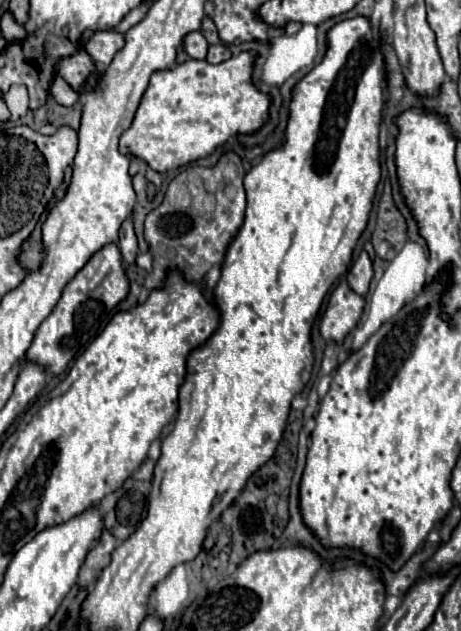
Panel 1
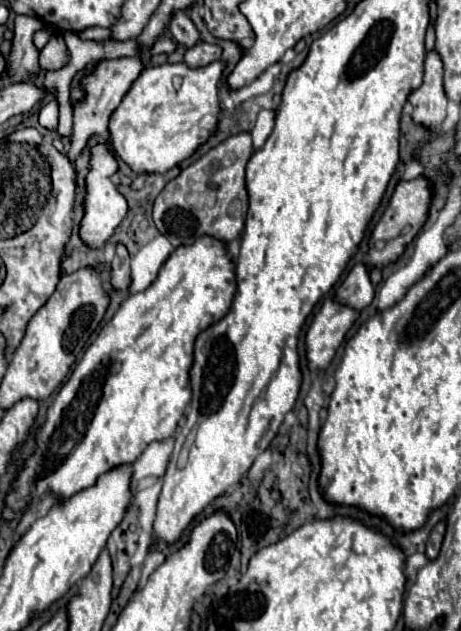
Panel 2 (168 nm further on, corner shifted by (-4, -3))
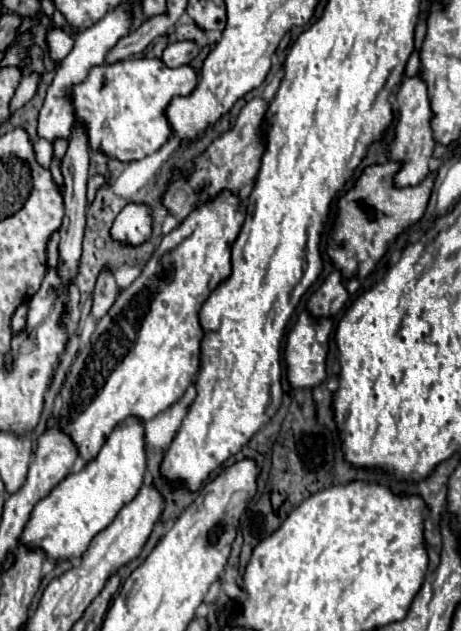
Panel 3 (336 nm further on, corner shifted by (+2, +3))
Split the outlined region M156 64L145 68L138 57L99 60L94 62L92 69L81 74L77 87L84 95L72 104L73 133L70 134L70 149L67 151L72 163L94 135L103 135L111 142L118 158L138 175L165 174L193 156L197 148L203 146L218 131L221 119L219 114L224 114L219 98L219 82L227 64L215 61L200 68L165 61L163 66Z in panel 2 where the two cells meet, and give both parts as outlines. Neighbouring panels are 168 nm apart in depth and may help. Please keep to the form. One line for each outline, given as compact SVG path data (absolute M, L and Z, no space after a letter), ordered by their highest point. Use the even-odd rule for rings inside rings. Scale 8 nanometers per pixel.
M125 57L95 61L92 69L81 74L77 87L80 88L80 91L83 91L84 95L72 104L73 133L70 134L70 149L67 151L72 163L75 162L76 157L84 150L94 135L107 136L111 116L114 115L115 110L117 110L123 98L127 96L127 92L144 69L140 58Z
M163 61L163 66L156 66L157 63L150 65L150 67L146 67L144 71L141 71L141 75L137 77L129 92L127 92L127 96L123 98L121 104L115 110L114 115L111 116L109 123L109 130L107 133L107 140L111 142L111 146L113 146L113 150L115 150L118 158L123 160L123 162L127 163L130 166L130 169L138 175L150 175L150 174L165 174L168 170L175 168L179 164L181 164L184 160L187 160L190 156L195 154L197 148L203 146L209 138L211 138L216 131L218 131L218 127L220 125L221 117L219 114L224 114L222 111L221 99L219 98L219 82L221 82L223 77L223 72L227 66L225 62L215 61L214 63L209 64L208 66L203 66L200 68L190 68L185 63L175 63L170 64Z

